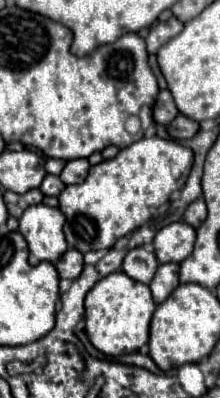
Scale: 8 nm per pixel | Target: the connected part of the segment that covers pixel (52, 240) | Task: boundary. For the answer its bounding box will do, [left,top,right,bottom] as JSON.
[20,204,66,264]

